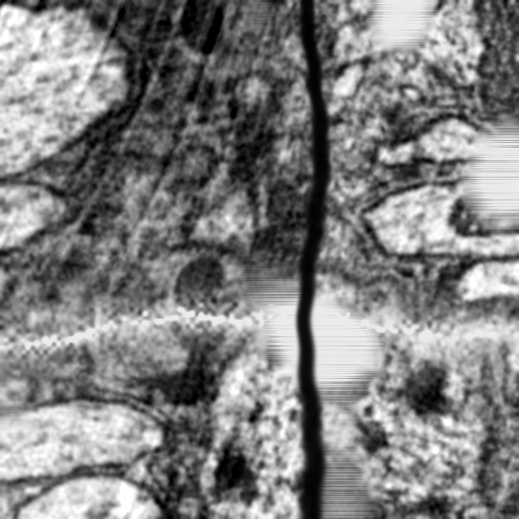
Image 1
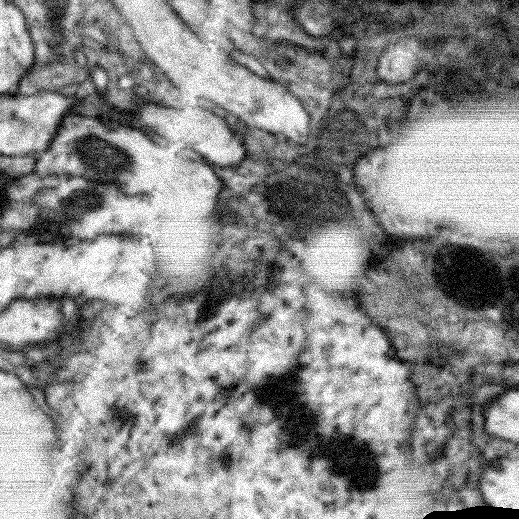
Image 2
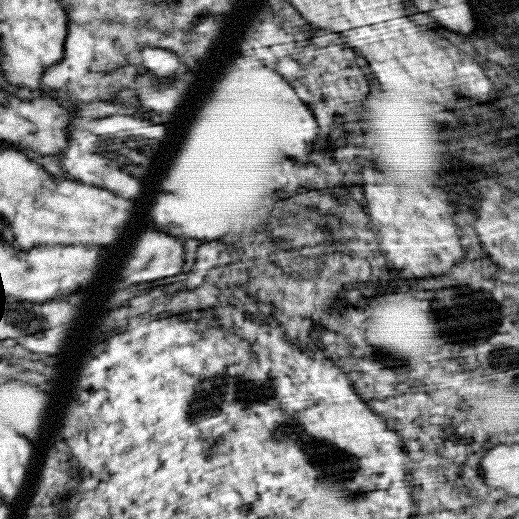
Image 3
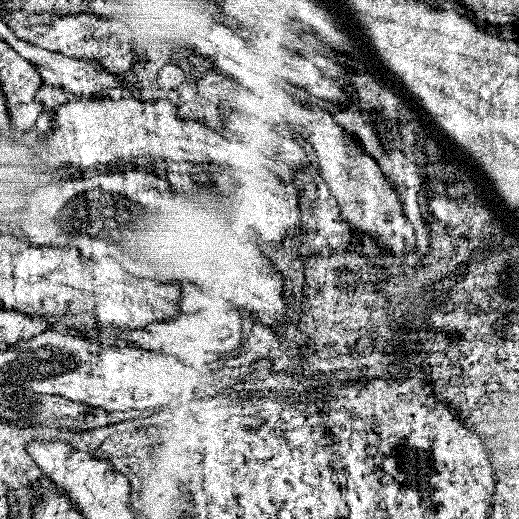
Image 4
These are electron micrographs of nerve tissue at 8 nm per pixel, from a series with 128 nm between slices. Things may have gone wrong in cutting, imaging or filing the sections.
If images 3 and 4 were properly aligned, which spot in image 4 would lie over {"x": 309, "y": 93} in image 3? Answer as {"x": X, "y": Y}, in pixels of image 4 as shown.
{"x": 345, "y": 111}

